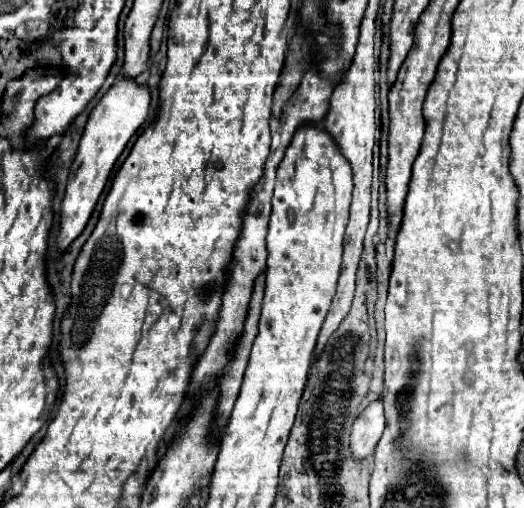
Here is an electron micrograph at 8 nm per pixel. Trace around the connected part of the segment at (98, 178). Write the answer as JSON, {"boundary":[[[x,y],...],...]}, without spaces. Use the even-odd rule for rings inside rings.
{"boundary":[[[116,76],[114,86],[102,96],[102,100],[94,106],[94,110],[88,116],[78,154],[72,162],[66,196],[62,200],[62,218],[60,218],[60,236],[58,236],[58,248],[66,250],[72,240],[84,230],[104,186],[106,180],[114,168],[114,162],[126,148],[128,140],[134,136],[134,132],[144,124],[150,110],[150,88],[146,84],[138,84],[132,78]]]}

